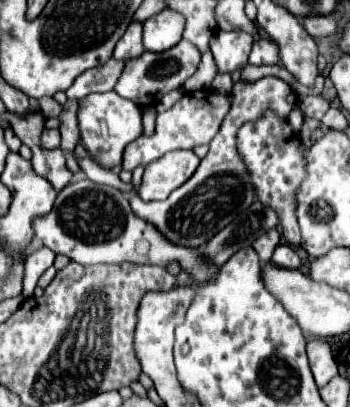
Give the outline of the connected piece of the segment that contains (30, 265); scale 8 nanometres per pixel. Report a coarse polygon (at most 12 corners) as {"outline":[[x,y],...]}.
{"outline":[[45,246],[29,254],[23,274],[23,296],[33,296],[37,280],[53,264]]}

